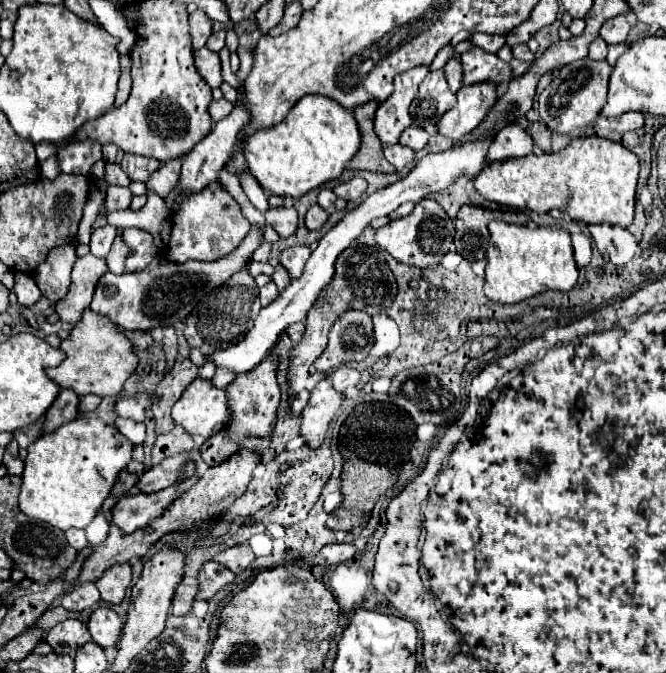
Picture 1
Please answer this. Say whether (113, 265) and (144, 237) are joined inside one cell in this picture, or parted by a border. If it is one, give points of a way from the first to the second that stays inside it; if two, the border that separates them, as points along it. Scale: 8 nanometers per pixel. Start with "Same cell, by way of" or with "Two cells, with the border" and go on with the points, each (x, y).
Two cells, with the border (122, 236), (124, 243), (128, 246), (129, 249), (125, 260), (125, 272)

